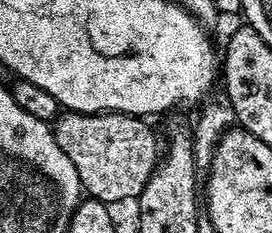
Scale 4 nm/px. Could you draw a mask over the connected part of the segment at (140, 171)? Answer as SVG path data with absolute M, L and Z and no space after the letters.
M65 110L55 120L52 135L58 141L58 149L70 157L74 173L78 173L81 188L100 203L115 205L127 199L139 200L146 181L154 173L162 159L162 139L156 136L147 118L124 115L120 111L82 113Z

